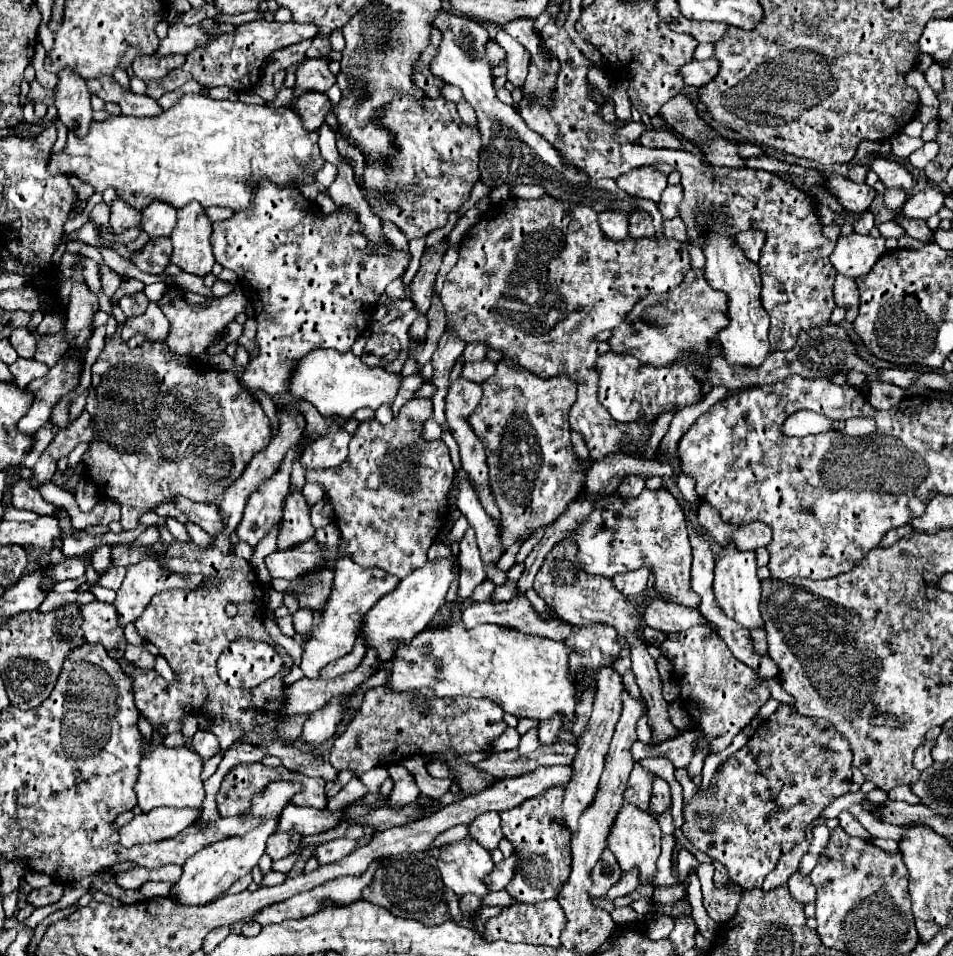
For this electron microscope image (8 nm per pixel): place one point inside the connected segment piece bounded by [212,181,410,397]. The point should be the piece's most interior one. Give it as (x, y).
(314, 281)

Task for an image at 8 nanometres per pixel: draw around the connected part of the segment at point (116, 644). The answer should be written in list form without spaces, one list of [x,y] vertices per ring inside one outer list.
[[[94,601],[92,605],[80,607],[80,615],[82,615],[84,639],[86,639],[86,641],[100,641],[112,659],[120,659],[120,657],[124,655],[124,649],[126,649],[126,639],[124,639],[124,633],[122,633],[122,629],[120,629],[120,625],[118,625],[116,609],[114,609],[110,603]]]

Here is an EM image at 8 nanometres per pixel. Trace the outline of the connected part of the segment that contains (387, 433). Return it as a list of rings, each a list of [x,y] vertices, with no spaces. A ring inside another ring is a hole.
[[[410,399],[402,407],[400,417],[394,417],[388,425],[382,425],[376,419],[362,421],[350,441],[348,459],[340,467],[306,471],[306,481],[322,483],[326,487],[326,499],[334,505],[334,523],[342,533],[340,553],[352,555],[352,559],[362,567],[380,567],[404,579],[414,569],[426,563],[428,549],[438,539],[438,533],[444,525],[444,515],[448,513],[446,499],[454,481],[454,465],[444,441],[426,443],[421,438],[423,424],[432,415],[433,405],[430,399]],[[419,443],[424,443],[420,459]]]

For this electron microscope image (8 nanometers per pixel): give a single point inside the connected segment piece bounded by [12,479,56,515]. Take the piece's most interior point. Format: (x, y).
(25, 496)

